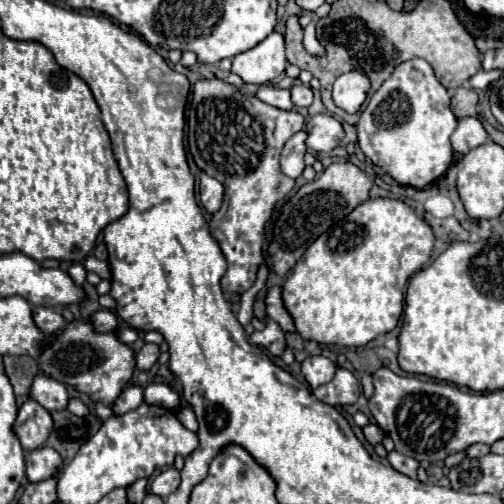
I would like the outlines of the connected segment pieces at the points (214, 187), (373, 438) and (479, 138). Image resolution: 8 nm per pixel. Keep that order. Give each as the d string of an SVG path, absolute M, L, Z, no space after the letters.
M202 174L198 188L200 188L200 202L202 202L202 206L206 208L206 212L214 214L220 208L220 204L222 204L222 196L224 196L222 184L216 178L212 178L208 174Z
M370 422L368 426L364 426L362 428L362 432L364 432L364 436L366 436L366 440L374 446L374 444L378 444L378 442L382 442L382 438L384 438L384 432L374 424L374 422Z
M478 118L458 120L458 126L452 132L452 136L450 136L452 148L458 154L466 154L466 152L470 152L476 146L486 144L488 140L490 138L488 138L488 134L486 134L486 130L484 130L484 126L482 126L482 122Z

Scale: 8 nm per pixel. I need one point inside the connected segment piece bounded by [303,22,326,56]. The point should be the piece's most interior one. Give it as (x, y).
(310, 42)

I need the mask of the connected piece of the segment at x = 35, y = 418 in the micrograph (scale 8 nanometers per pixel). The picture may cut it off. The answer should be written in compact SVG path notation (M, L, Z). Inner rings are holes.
M26 400L16 416L14 434L24 450L36 450L44 444L52 430L52 416L36 400Z

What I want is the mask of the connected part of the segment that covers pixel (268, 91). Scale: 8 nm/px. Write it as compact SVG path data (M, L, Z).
M262 86L256 96L262 102L276 106L280 110L292 110L294 108L294 104L290 100L290 90L282 90L282 88L276 88L276 86Z

